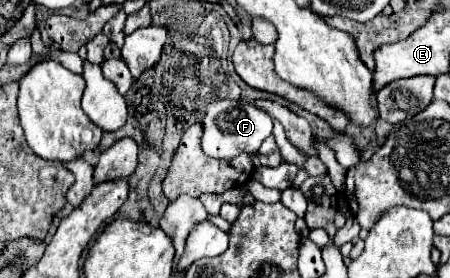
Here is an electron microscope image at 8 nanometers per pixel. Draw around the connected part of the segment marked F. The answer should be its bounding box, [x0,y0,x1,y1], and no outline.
[201,99,273,159]

